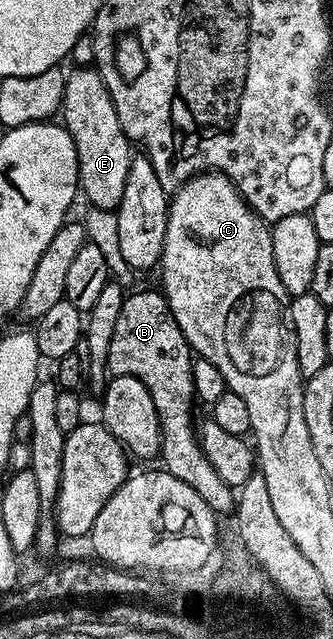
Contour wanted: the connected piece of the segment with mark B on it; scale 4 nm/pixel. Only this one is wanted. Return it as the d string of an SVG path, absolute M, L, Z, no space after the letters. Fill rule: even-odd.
M157 289L136 291L126 294L122 301L110 352L107 354L108 374L135 377L147 385L147 393L151 393L151 401L155 401L161 422L159 459L165 462L162 463L164 470L179 477L179 481L191 485L191 489L195 489L195 493L199 493L199 497L203 497L203 501L207 501L215 513L232 512L235 507L234 488L227 486L223 477L215 473L211 461L207 461L193 419L194 352L183 337L183 329L179 329L179 321L175 321L175 313L171 313L171 305L164 294Z

